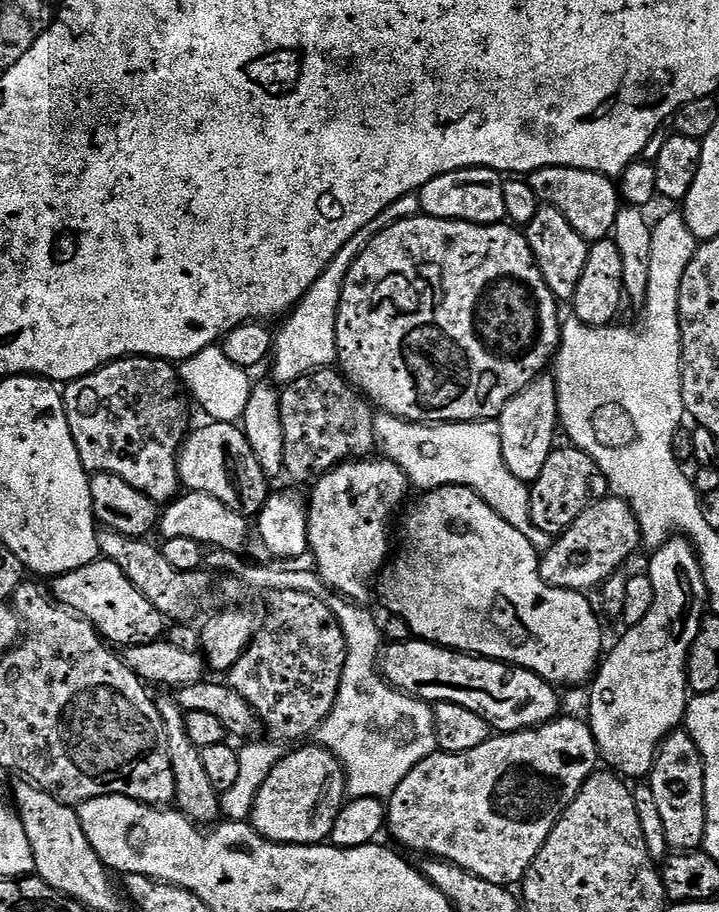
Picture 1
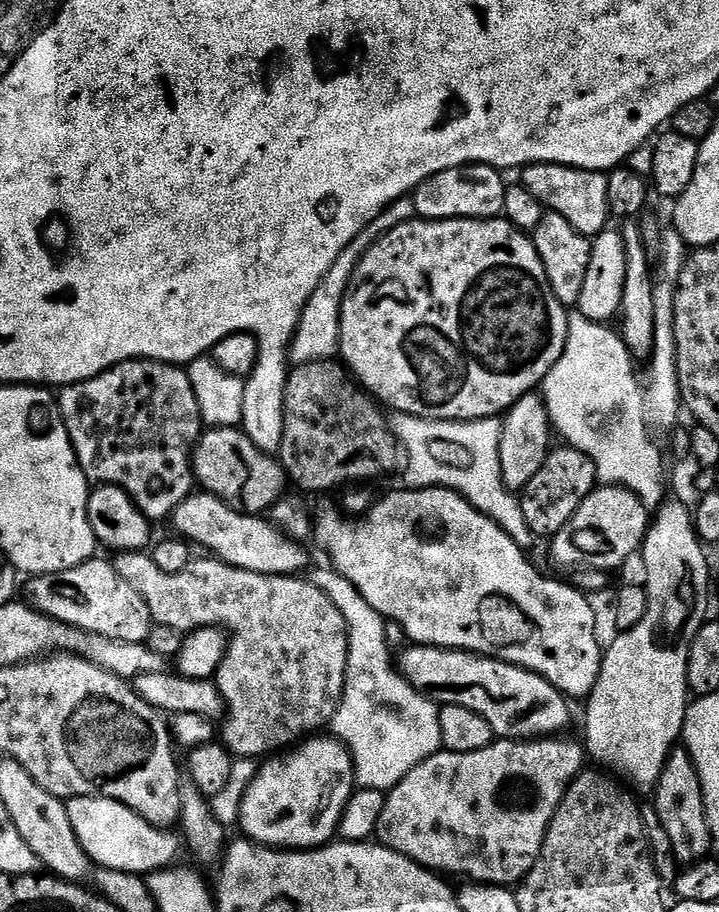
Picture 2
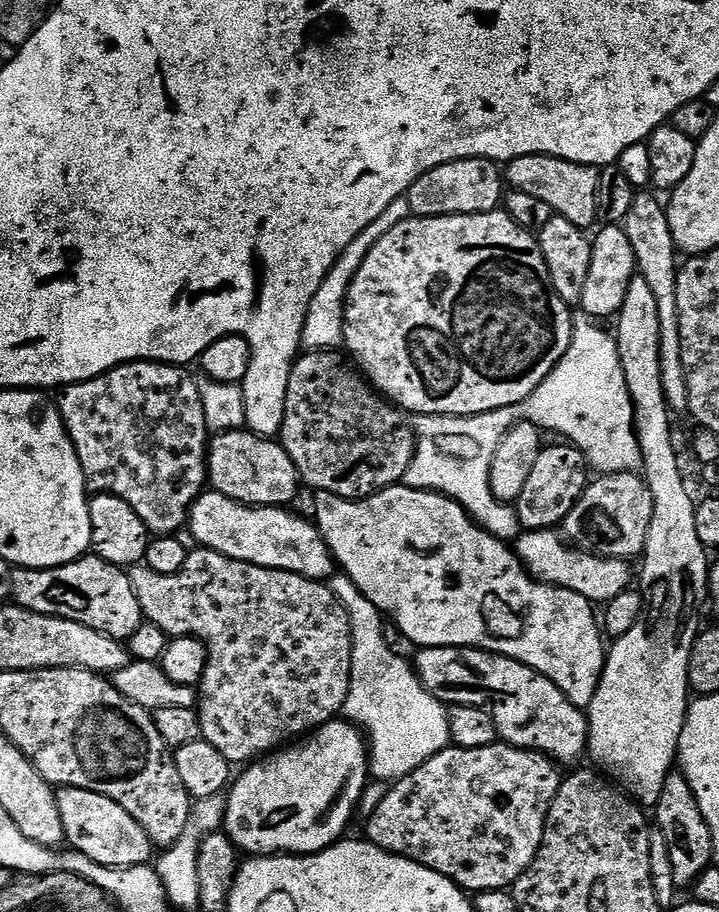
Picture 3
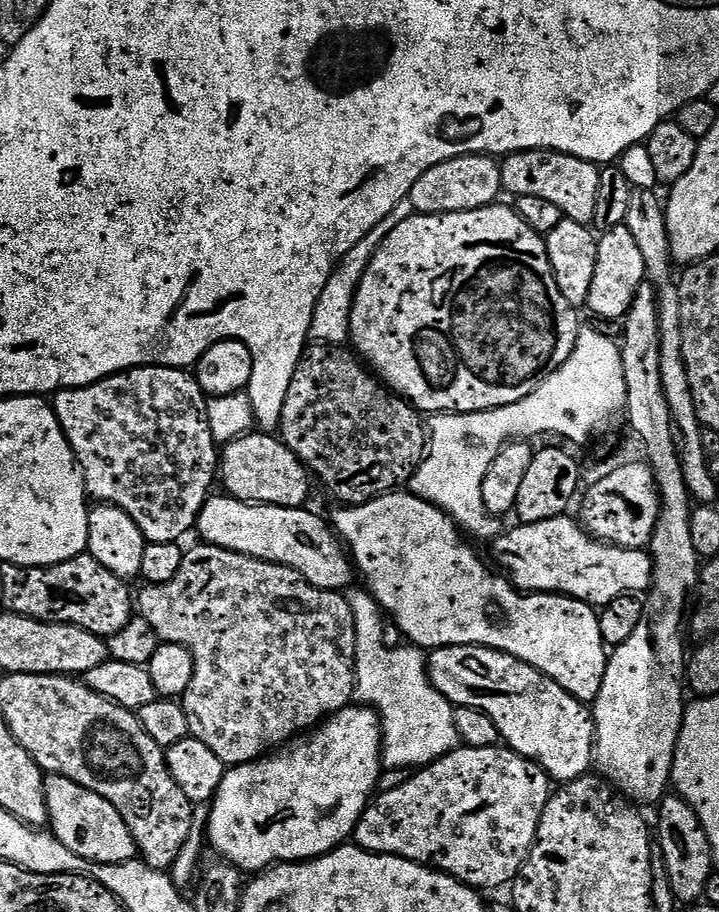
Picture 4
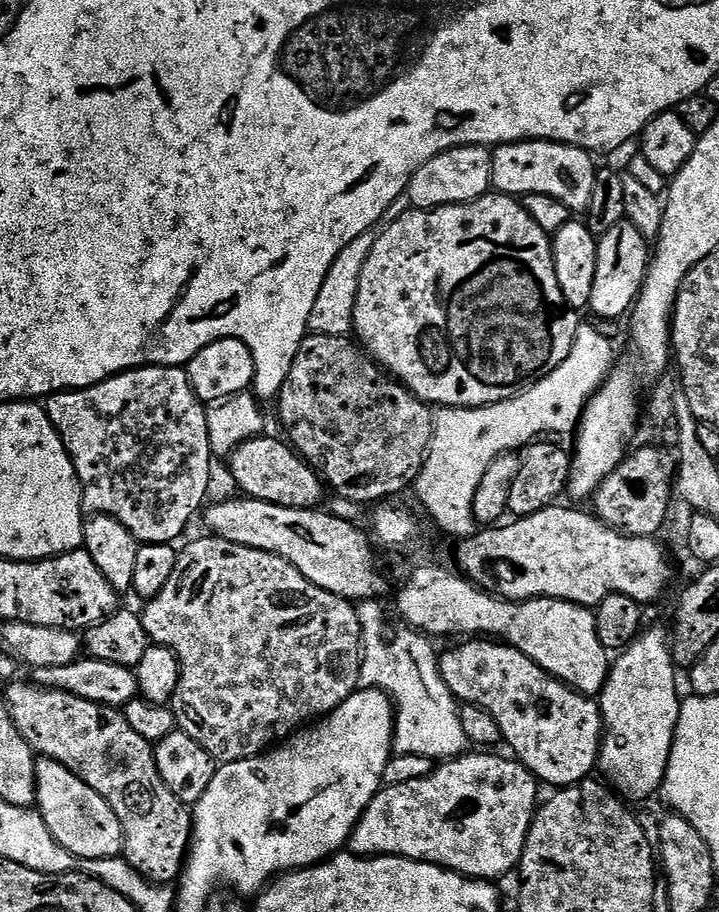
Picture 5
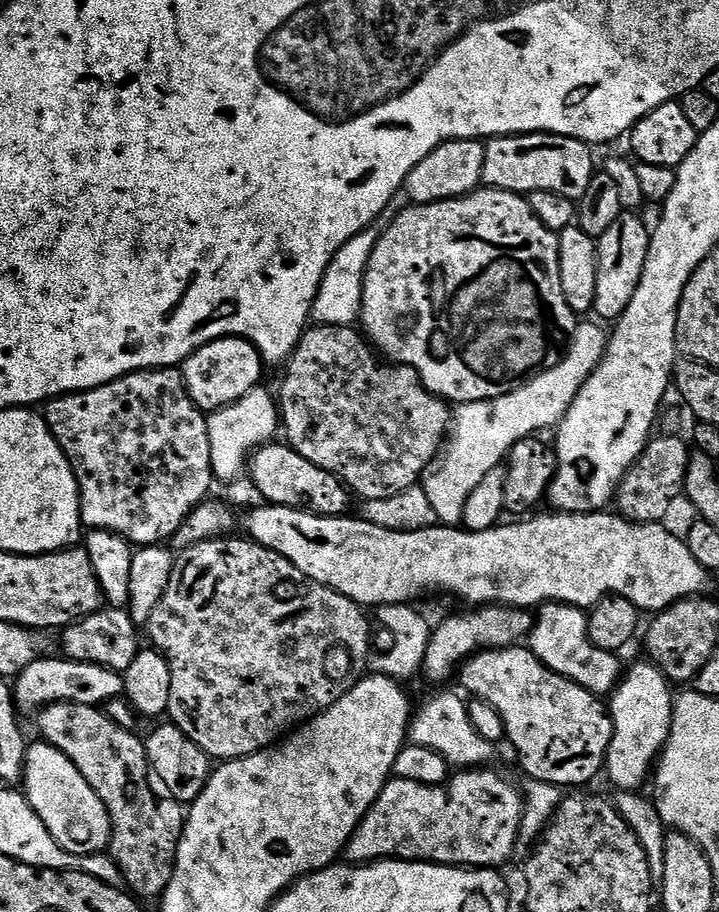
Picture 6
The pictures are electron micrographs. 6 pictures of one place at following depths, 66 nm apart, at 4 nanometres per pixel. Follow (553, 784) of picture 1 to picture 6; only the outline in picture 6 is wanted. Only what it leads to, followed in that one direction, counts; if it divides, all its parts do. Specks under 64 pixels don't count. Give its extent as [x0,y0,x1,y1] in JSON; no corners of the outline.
[347,770,524,869]

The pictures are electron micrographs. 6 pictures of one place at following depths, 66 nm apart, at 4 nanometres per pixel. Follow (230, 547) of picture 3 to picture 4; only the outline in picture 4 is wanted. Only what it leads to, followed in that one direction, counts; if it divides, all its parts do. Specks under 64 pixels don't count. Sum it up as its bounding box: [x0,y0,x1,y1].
[195,495,354,590]

